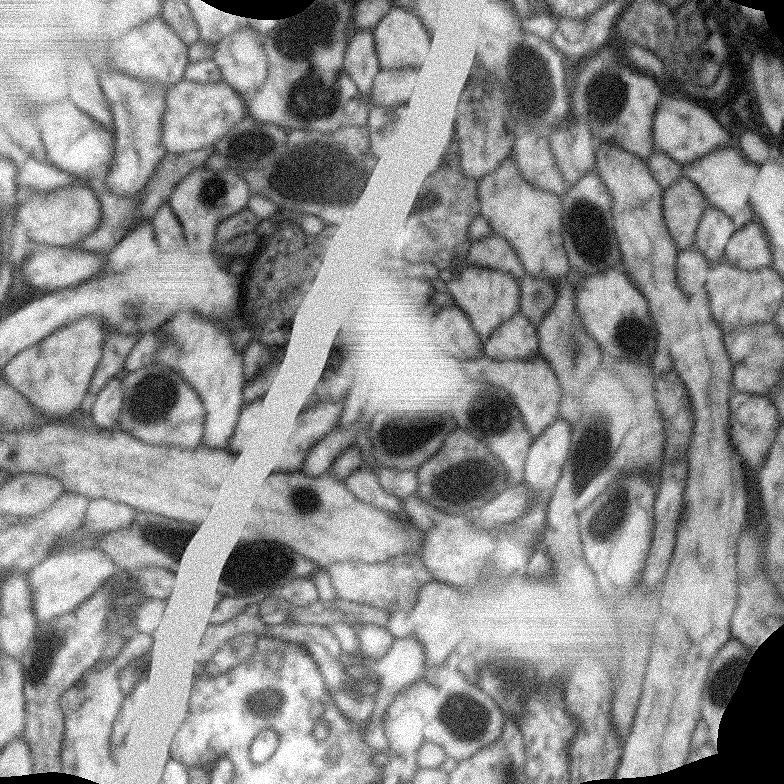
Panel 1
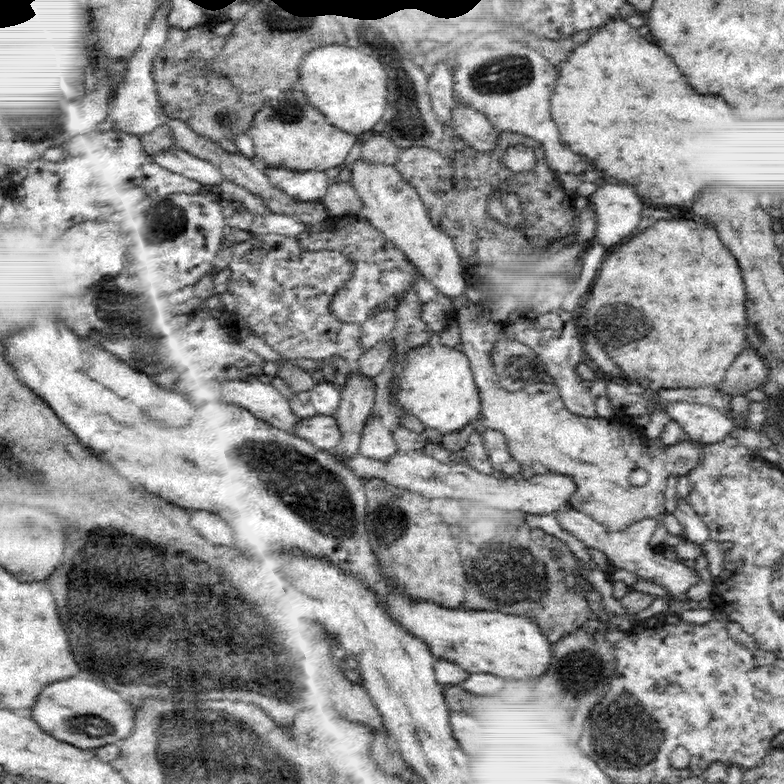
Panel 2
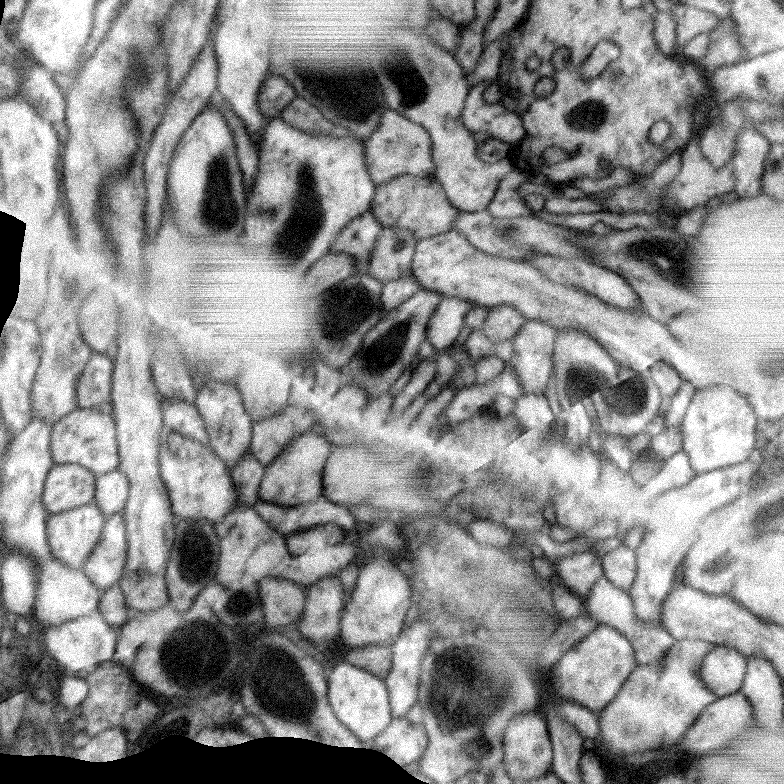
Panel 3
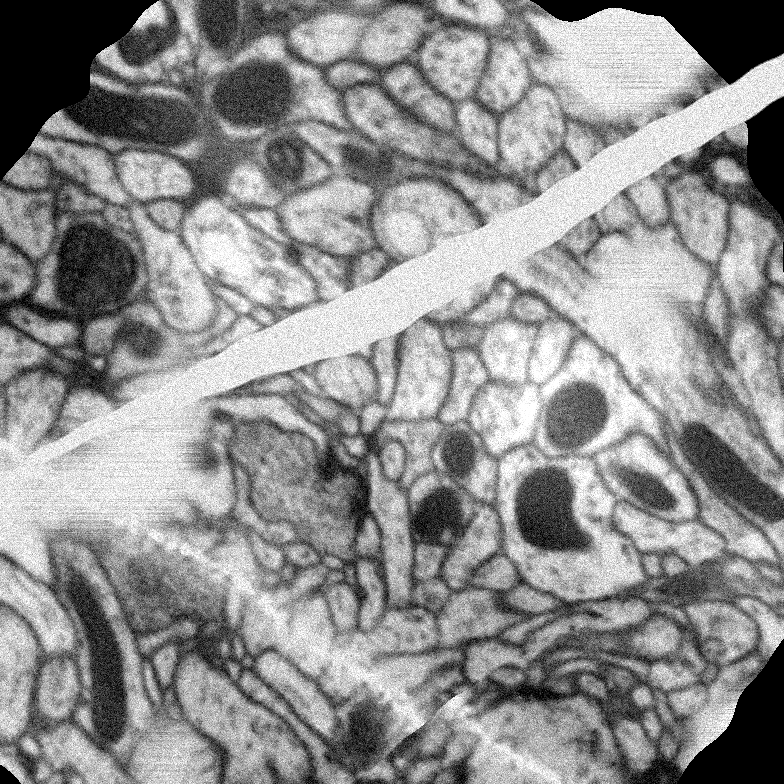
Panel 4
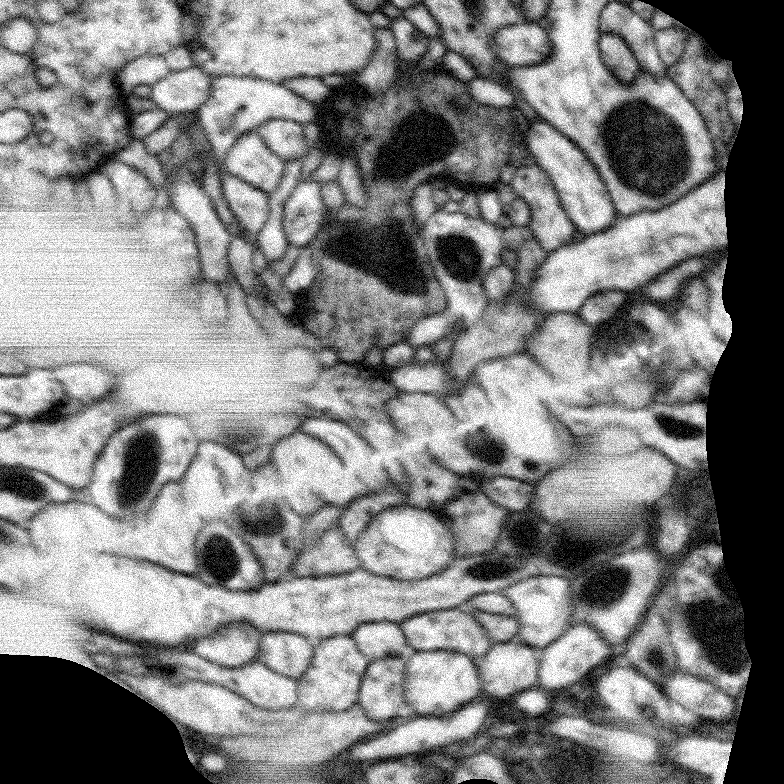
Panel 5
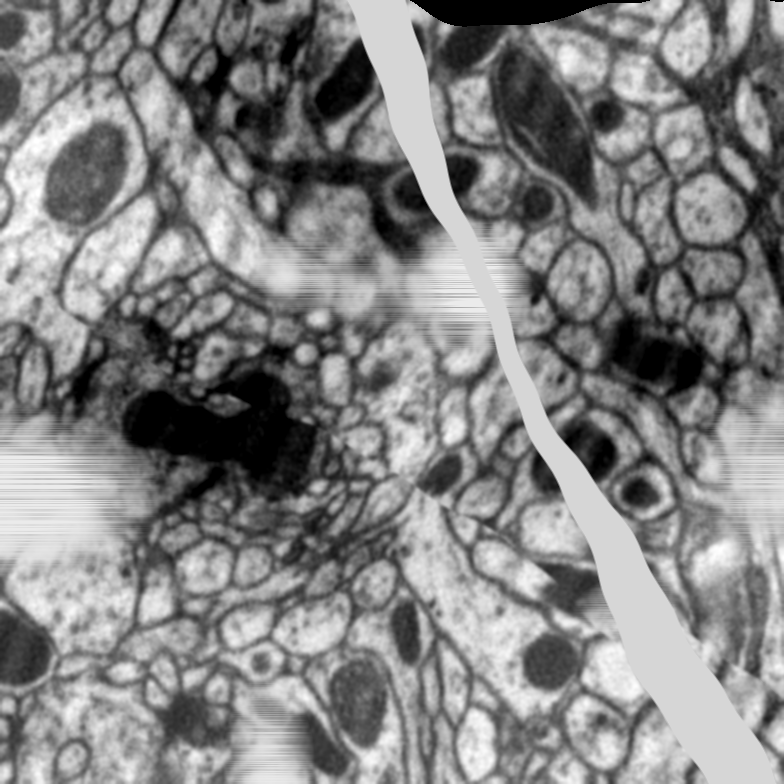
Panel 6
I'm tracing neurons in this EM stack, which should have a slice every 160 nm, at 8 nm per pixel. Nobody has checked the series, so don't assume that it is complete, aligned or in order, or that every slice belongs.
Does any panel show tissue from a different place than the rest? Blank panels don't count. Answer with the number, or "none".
2

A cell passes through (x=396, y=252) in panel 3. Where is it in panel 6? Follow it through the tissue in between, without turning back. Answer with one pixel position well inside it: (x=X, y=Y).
(x=432, y=686)

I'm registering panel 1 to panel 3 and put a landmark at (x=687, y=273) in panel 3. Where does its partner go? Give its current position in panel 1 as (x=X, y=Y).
(x=73, y=547)

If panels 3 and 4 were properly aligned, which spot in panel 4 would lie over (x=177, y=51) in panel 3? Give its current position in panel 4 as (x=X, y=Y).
(x=739, y=495)

